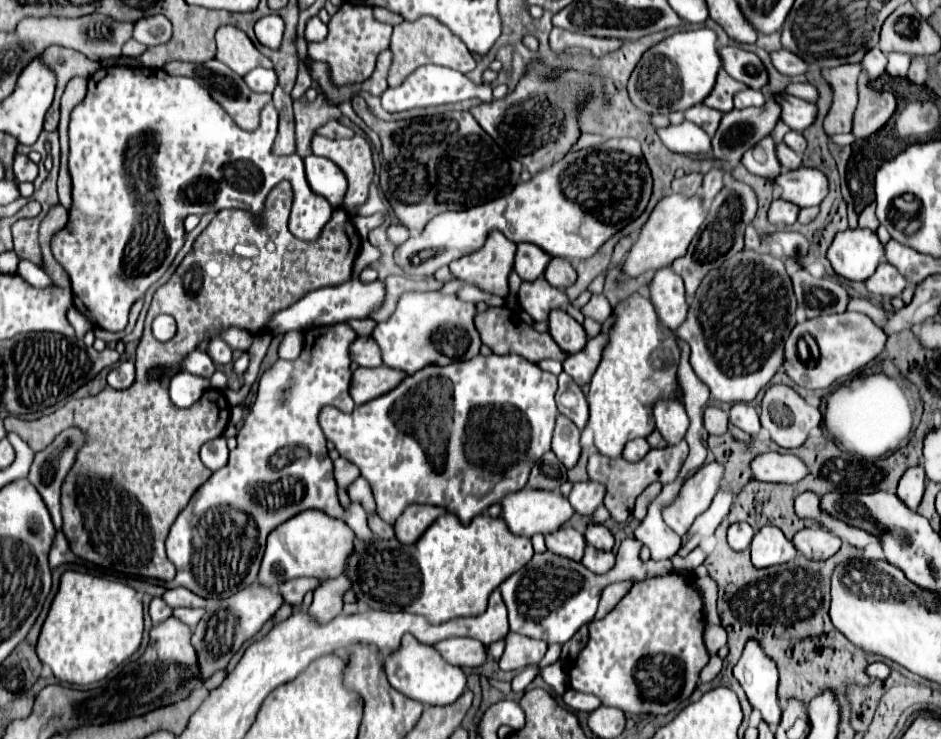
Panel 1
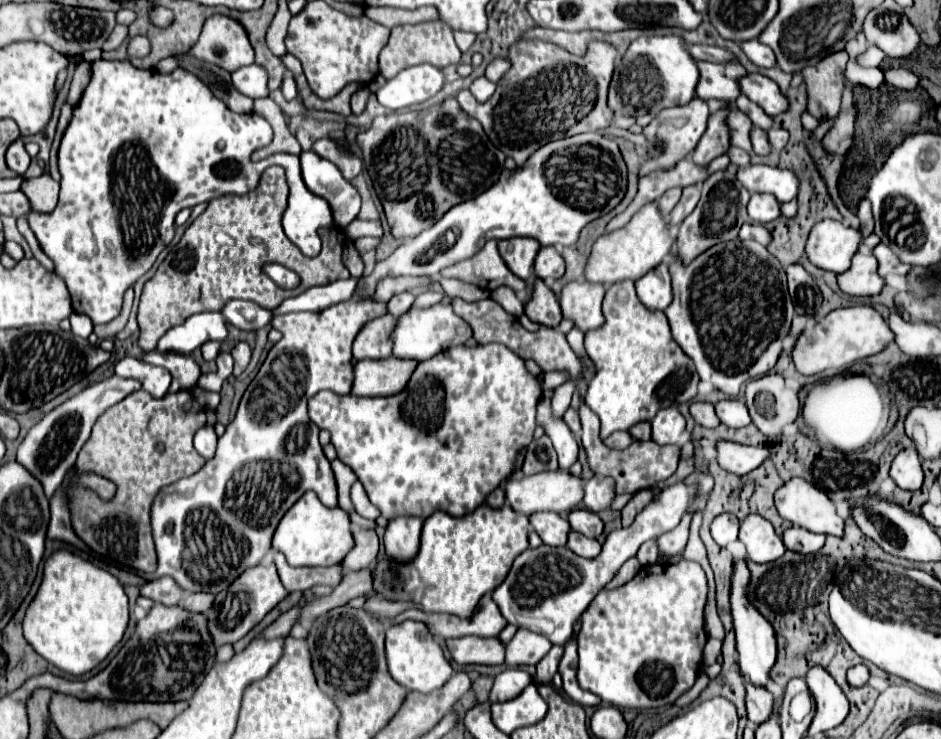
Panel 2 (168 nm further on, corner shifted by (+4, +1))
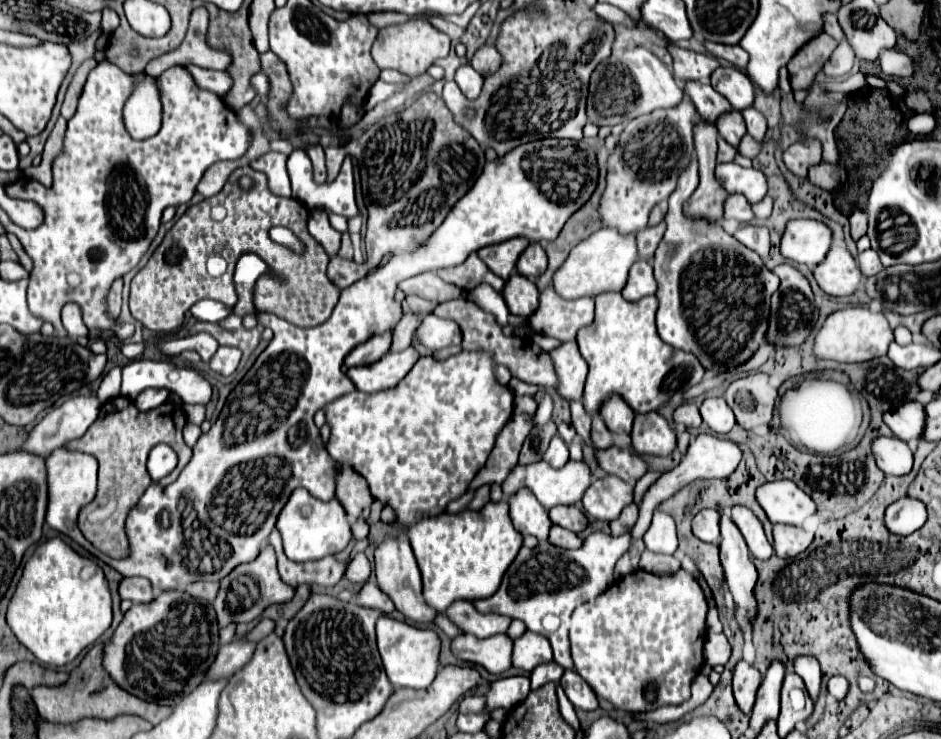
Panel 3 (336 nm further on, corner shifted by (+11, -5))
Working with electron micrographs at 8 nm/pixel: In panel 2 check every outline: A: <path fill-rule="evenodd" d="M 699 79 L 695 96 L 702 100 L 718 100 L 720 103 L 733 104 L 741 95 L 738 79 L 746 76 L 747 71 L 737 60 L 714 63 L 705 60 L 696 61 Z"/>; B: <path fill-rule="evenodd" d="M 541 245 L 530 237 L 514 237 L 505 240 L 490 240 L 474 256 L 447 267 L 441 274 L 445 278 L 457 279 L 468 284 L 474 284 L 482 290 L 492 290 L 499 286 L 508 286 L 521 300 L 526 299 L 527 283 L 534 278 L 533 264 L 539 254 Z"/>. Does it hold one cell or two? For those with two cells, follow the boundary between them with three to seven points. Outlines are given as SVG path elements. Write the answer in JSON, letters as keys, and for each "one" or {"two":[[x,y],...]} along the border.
{"A":"one","B":{"two":[[498,241],[496,250],[505,265],[514,274],[527,282]]}}

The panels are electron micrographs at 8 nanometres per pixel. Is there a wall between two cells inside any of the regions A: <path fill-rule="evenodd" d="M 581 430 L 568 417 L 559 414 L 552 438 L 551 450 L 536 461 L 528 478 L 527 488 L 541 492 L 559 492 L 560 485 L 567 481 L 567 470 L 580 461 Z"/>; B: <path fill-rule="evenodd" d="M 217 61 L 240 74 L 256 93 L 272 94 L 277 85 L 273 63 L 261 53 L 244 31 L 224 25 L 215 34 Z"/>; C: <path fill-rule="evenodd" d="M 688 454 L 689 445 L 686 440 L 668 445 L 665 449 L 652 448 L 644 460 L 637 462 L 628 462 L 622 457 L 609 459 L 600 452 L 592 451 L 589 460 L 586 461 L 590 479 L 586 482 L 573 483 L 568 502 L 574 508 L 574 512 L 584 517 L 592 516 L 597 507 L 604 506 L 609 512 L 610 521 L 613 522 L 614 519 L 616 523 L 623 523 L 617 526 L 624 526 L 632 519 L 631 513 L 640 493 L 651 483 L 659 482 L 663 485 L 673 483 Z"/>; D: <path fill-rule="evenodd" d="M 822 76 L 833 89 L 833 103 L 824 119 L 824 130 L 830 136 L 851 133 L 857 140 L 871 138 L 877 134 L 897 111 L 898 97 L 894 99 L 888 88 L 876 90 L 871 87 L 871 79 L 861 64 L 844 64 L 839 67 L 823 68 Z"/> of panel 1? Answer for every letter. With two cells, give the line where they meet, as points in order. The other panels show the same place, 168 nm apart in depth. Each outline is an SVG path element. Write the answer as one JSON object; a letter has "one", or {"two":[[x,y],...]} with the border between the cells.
{"A":{"two":[[551,449],[558,460],[566,470]]},"B":{"two":[[272,68],[256,66],[242,77]]},"C":{"two":[[589,480],[591,479],[603,486],[603,505]]},"D":{"two":[[862,69],[857,77],[858,102],[853,113],[852,133]]}}

